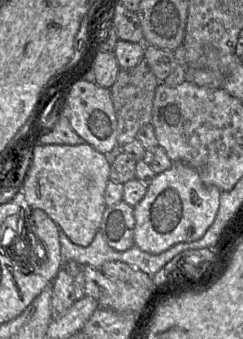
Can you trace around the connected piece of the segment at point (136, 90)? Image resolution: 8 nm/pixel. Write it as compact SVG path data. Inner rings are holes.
M144 59L133 68L120 69L117 80L110 88L118 121L117 142L119 146L124 146L135 140L139 129L143 125L151 123L153 101L159 83L160 81Z

